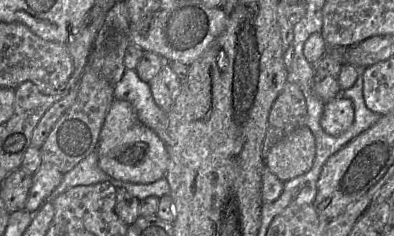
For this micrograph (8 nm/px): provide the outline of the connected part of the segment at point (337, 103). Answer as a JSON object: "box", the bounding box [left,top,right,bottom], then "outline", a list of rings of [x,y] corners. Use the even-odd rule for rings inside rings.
{"box":[320,96,354,136],"outline":[[[338,96],[324,104],[320,125],[325,133],[339,136],[354,121],[354,106],[350,99]]]}

